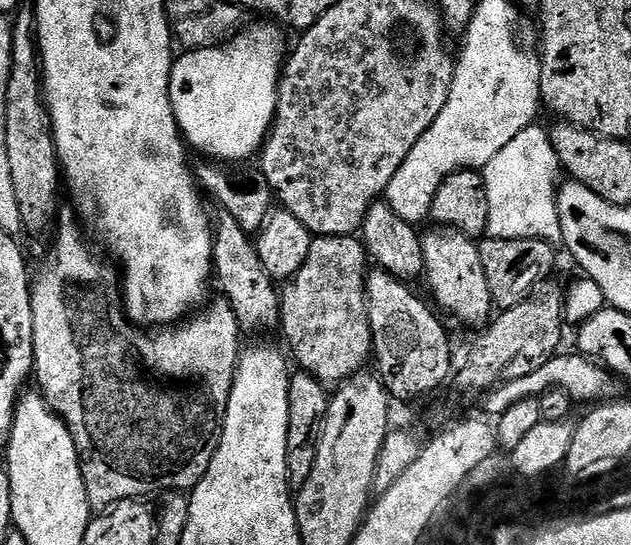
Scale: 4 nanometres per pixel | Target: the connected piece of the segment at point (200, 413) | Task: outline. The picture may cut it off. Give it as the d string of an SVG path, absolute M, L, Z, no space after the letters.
M60 216L57 221L59 234L55 237L55 246L39 274L34 274L31 282L31 306L33 307L33 351L35 352L34 380L39 380L38 392L47 400L47 406L69 427L73 443L77 447L79 466L85 479L85 491L89 495L92 510L106 511L119 501L129 501L132 497L149 497L160 491L190 491L209 471L213 455L219 449L219 440L223 434L225 415L229 407L229 395L235 382L235 373L239 369L241 348L239 320L233 307L226 299L218 299L211 306L196 312L186 323L174 327L159 327L154 331L144 331L136 327L123 311L121 296L121 277L114 264L106 265L97 254L91 253L79 225L71 217Z

